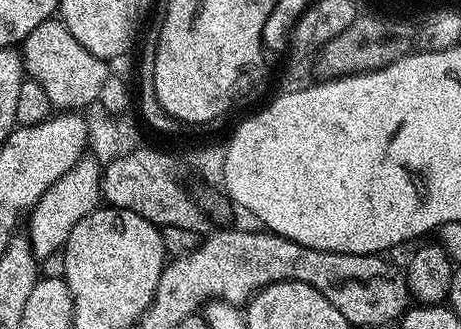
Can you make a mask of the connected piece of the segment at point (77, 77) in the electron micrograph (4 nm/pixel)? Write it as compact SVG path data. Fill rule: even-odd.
M59 18L44 20L31 30L23 42L23 59L28 79L47 90L47 98L57 110L85 110L96 105L99 90L103 90L103 82L111 75L110 65L79 46L75 34Z

